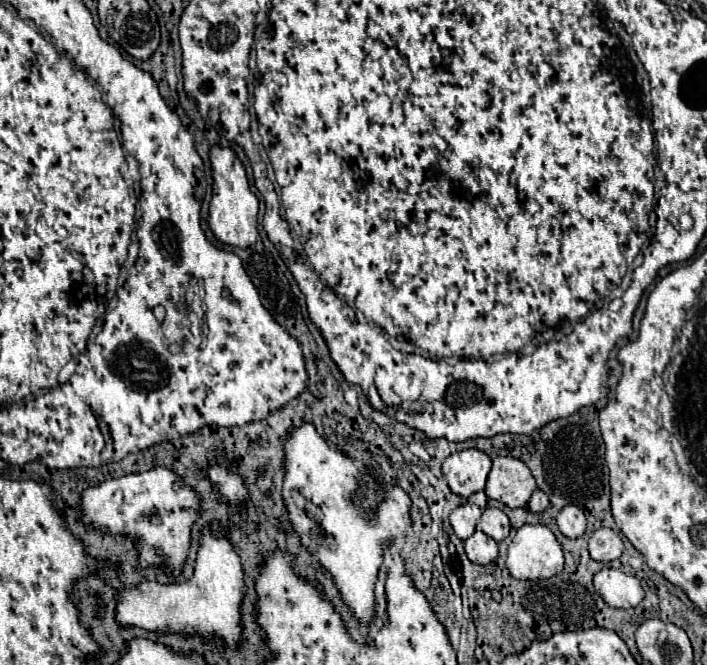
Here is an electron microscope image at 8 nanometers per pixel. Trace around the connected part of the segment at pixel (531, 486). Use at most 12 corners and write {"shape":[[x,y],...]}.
{"shape":[[495,457],[487,497],[525,507],[537,489],[529,467]]}

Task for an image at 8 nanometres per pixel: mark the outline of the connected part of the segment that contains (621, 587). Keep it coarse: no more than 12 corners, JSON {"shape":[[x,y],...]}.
{"shape":[[601,569],[595,589],[609,607],[633,609],[645,593],[637,577]]}

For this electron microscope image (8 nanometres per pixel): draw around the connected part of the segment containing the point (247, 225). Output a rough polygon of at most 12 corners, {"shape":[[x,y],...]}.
{"shape":[[211,147],[207,223],[231,247],[257,241],[259,201],[231,149]]}

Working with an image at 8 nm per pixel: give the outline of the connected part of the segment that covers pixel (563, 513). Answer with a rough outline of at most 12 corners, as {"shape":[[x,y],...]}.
{"shape":[[563,507],[557,527],[569,539],[585,535],[585,513]]}

